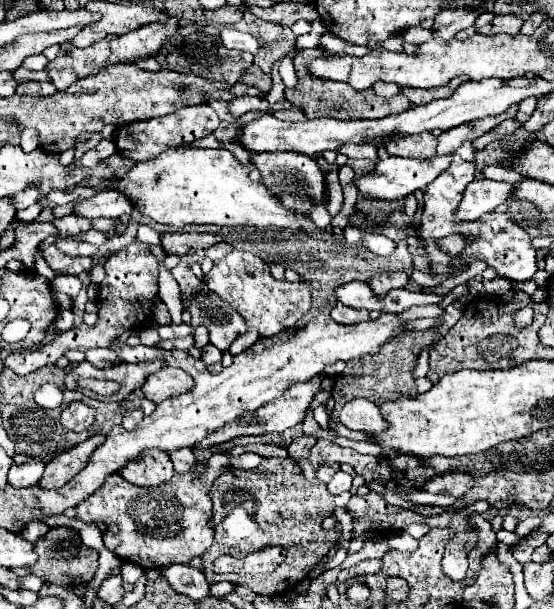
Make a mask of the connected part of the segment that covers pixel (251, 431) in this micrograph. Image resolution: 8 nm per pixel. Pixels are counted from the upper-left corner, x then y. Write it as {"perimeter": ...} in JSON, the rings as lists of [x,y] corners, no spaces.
{"perimeter":[[[322,373],[322,375],[316,375],[312,377],[310,381],[304,381],[304,383],[294,383],[290,385],[290,389],[286,389],[286,393],[282,393],[282,397],[242,415],[238,421],[232,421],[228,425],[224,425],[224,429],[220,429],[218,433],[210,433],[210,437],[204,437],[198,445],[194,445],[194,449],[200,449],[200,451],[206,451],[214,445],[220,445],[220,443],[226,443],[226,441],[232,441],[236,437],[244,437],[244,435],[264,435],[264,433],[282,433],[298,423],[304,421],[306,413],[308,413],[308,407],[310,403],[314,401],[316,393],[320,391],[320,385],[326,377],[334,377],[334,375],[328,375],[328,373]]]}

